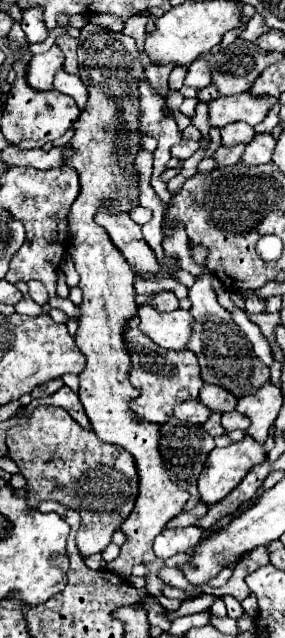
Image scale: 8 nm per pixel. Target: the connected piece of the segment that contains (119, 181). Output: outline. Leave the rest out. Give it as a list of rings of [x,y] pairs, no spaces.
[[[86,24],[80,30],[80,48],[78,48],[78,64],[80,78],[90,92],[90,100],[82,110],[80,118],[74,124],[74,136],[70,140],[76,154],[66,162],[80,176],[80,194],[74,200],[68,214],[68,252],[72,262],[80,274],[80,290],[84,294],[80,304],[80,324],[76,332],[76,344],[80,352],[86,356],[86,368],[78,376],[80,378],[80,402],[90,418],[92,430],[100,434],[100,440],[110,444],[120,444],[126,452],[130,452],[136,460],[136,468],[140,472],[140,496],[136,500],[136,508],[124,520],[120,530],[126,534],[126,542],[120,548],[120,556],[110,562],[106,568],[116,572],[118,576],[128,579],[135,564],[144,564],[148,568],[146,590],[156,596],[156,600],[164,608],[178,608],[180,600],[166,598],[162,594],[166,582],[158,576],[164,568],[164,560],[160,560],[154,550],[154,538],[166,530],[168,522],[176,518],[188,500],[188,492],[180,490],[162,466],[162,458],[158,452],[158,426],[152,422],[136,422],[134,412],[128,408],[128,400],[136,396],[136,388],[128,380],[130,372],[130,356],[124,348],[124,328],[128,320],[136,314],[136,292],[134,292],[134,272],[112,248],[112,240],[104,228],[94,224],[96,208],[104,196],[116,196],[128,212],[138,206],[138,188],[132,188],[128,180],[138,176],[134,170],[134,156],[140,146],[140,132],[136,128],[136,104],[138,104],[138,80],[144,78],[144,68],[136,44],[132,38],[120,32],[108,32],[100,26]]]

